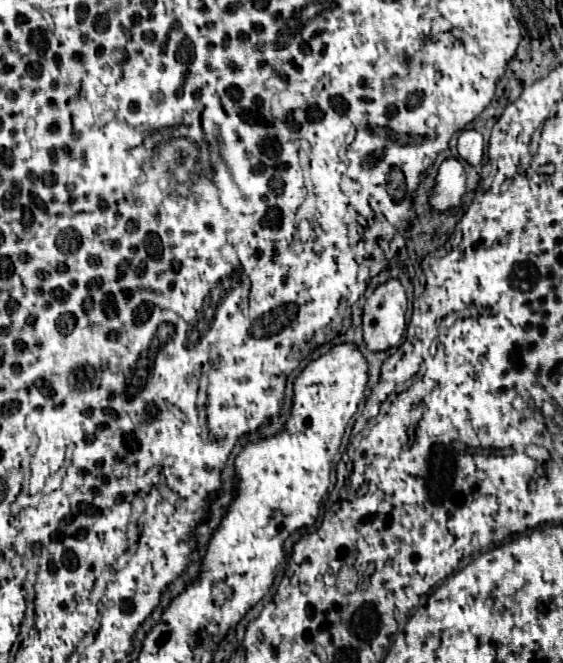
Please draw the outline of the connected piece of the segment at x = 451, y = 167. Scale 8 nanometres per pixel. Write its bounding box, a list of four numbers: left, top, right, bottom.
[428,158,466,212]

